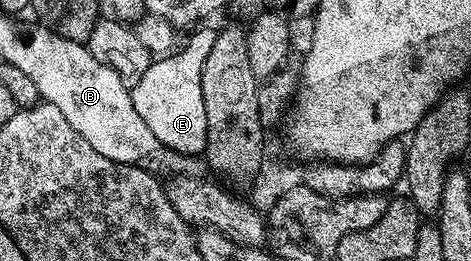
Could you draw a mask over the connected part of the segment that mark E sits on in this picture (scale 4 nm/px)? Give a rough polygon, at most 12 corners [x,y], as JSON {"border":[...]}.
{"border":[[216,29],[152,59],[130,85],[157,142],[192,158],[209,125],[201,70]]}

